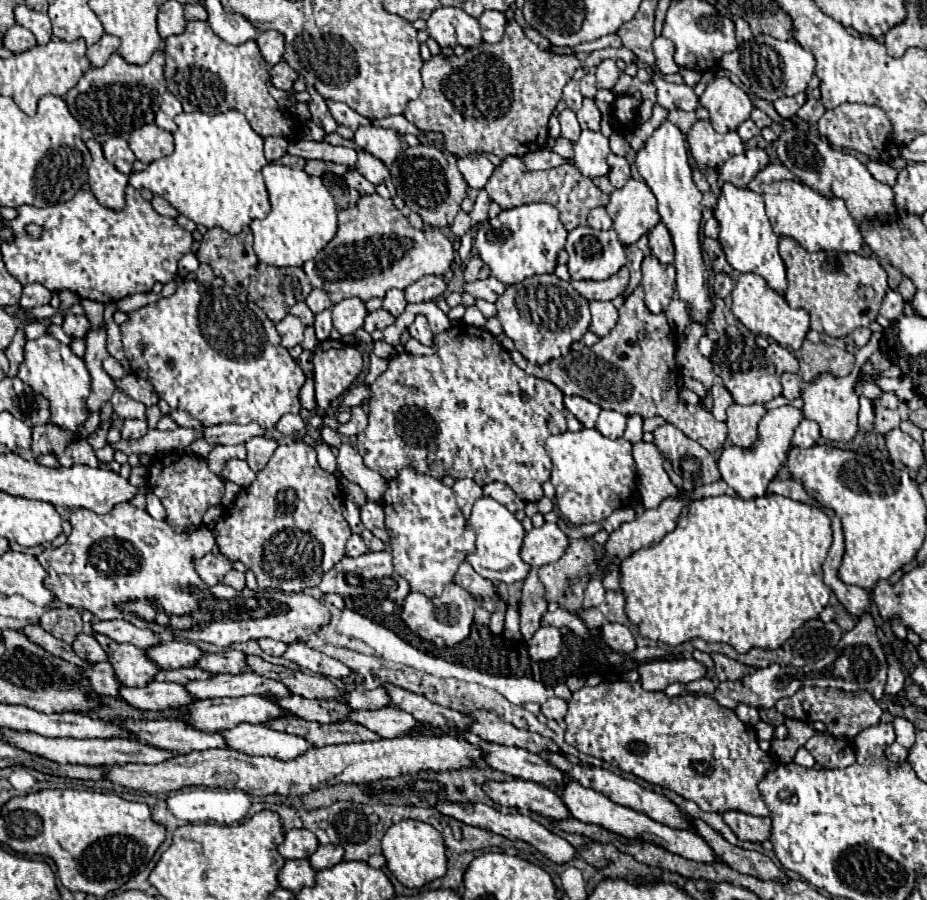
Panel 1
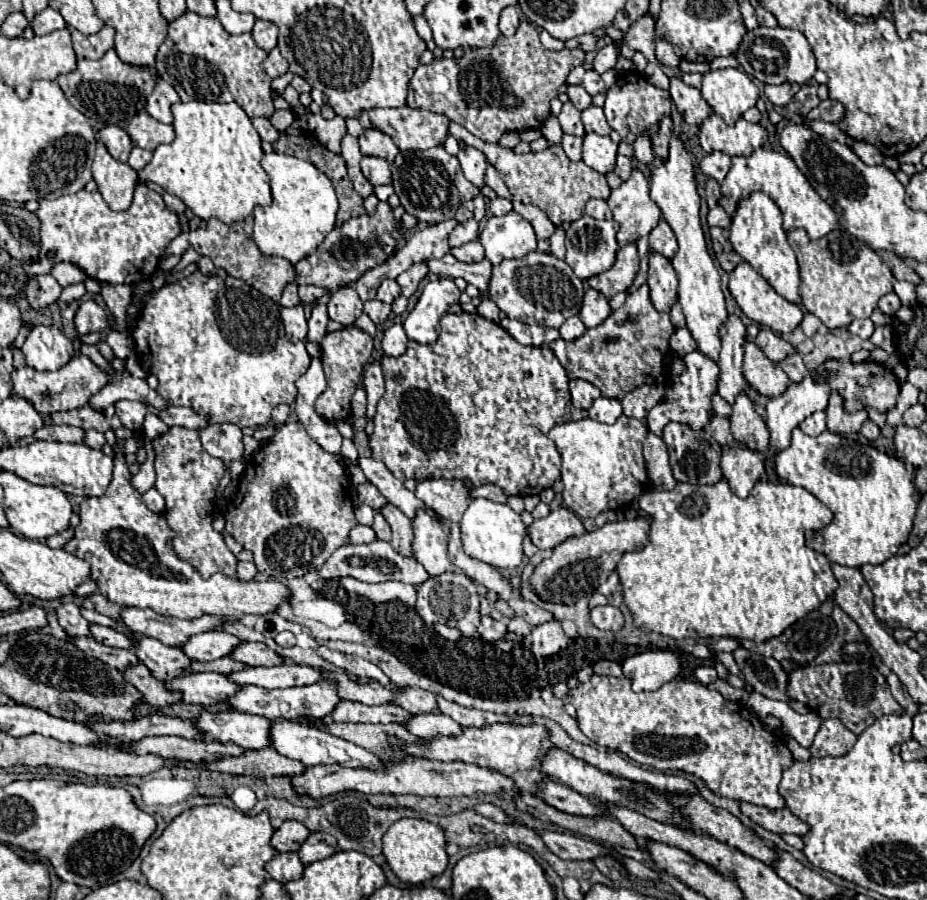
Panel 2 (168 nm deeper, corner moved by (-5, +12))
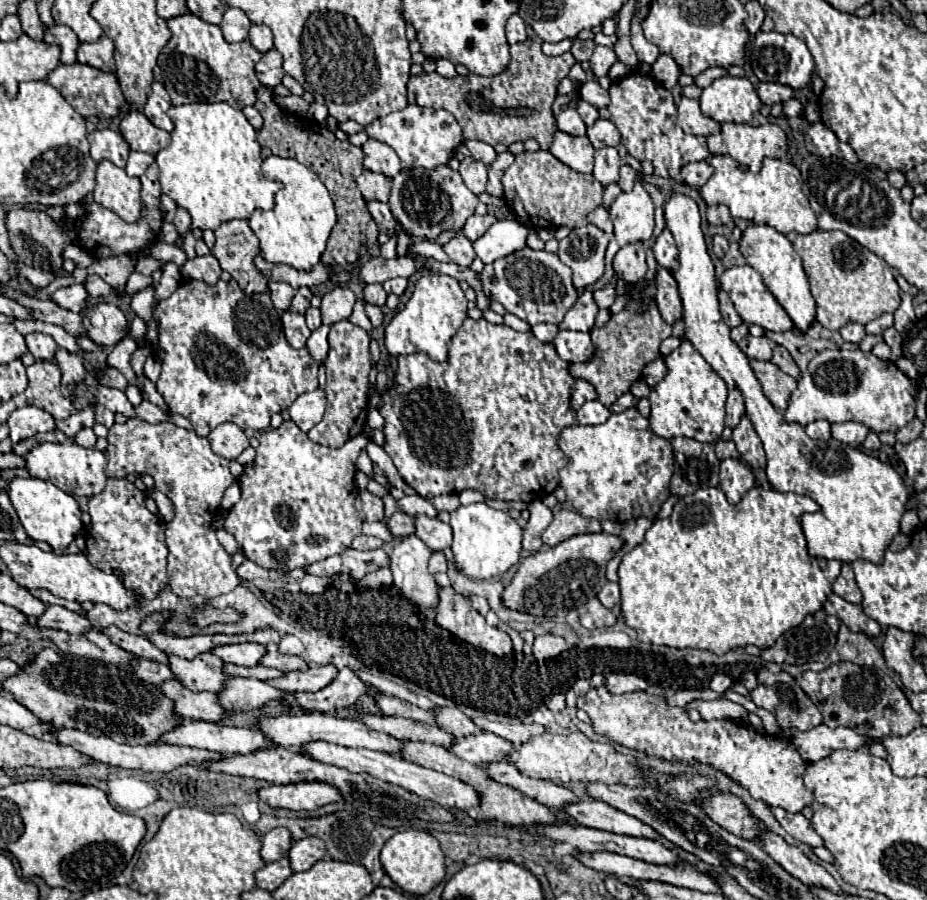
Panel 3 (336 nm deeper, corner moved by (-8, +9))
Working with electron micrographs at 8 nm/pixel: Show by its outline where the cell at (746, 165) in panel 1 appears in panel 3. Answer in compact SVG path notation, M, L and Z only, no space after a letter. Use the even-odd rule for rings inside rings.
M697 161L697 163L687 163L673 177L673 181L683 183L683 185L691 185L691 187L701 187L709 177L711 177L711 167L707 167L707 161Z

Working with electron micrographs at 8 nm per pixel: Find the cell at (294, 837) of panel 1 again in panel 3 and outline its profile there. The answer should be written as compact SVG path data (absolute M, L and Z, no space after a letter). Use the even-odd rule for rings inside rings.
M273 829L261 837L261 859L271 863L281 859L291 849L291 833L287 829Z

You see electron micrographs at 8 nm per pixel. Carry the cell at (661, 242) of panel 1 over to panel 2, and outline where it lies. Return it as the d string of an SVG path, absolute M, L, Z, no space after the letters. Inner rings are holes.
M660 218L656 228L650 232L650 248L654 252L660 252L666 258L672 258L678 252L676 236L674 236L670 224L664 218Z

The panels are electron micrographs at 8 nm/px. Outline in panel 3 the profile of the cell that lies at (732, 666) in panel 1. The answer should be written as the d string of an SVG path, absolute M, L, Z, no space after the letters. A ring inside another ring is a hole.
M761 669L757 679L759 679L759 685L757 685L757 689L751 691L751 699L757 707L771 711L781 729L789 727L789 729L797 729L797 731L809 731L811 727L817 727L819 723L823 723L819 709L811 703L811 699L807 699L805 691L799 687L799 683L789 673L785 673L785 671L771 673L767 669Z

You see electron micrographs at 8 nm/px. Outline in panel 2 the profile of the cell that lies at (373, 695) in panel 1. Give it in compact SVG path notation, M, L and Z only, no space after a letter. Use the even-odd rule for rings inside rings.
M412 686L400 688L396 692L396 696L394 696L394 704L402 706L410 714L416 714L416 712L440 712L438 706L436 706L436 696L432 692L422 690L422 688L412 688Z

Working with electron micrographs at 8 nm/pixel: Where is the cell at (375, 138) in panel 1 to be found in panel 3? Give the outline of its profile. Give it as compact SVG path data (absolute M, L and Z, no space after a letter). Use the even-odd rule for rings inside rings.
M369 139L365 145L363 145L363 153L365 153L365 159L363 159L363 167L367 171L373 171L373 173L381 173L385 175L387 179L393 179L401 167L399 167L399 157L395 155L395 151L391 147L387 147L385 143L379 143L377 139Z

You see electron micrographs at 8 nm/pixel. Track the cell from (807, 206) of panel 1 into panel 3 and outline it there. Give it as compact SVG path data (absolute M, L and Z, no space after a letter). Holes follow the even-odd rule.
M711 155L709 165L713 167L713 175L699 189L701 199L707 205L723 203L729 207L733 219L765 223L781 233L811 233L817 229L815 213L811 211L807 197L801 191L801 175L793 163L765 159L763 169L759 173L751 173L747 167L739 167L739 163L735 163L729 155Z

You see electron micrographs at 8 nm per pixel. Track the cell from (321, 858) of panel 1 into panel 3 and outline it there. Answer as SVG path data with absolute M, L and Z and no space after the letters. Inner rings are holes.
M305 837L301 841L295 841L295 845L289 849L287 857L289 857L291 869L295 873L299 873L299 871L311 869L319 859L323 859L325 853L327 853L327 849L323 847L323 841L319 837Z

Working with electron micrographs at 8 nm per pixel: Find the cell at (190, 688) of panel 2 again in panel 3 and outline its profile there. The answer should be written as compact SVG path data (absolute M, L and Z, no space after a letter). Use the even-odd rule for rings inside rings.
M233 677L227 681L223 693L219 693L219 701L227 711L257 711L271 701L283 703L291 693L271 687L259 679L243 679Z

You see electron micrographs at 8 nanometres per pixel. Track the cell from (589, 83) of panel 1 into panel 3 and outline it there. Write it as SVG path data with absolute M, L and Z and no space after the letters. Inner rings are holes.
M587 81L581 85L581 91L579 91L579 97L587 103L591 103L593 107L601 109L601 107L607 107L609 105L609 93L597 83L597 81Z

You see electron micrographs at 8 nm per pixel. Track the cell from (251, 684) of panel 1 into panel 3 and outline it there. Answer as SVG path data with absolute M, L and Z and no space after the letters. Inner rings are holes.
M323 665L323 667L309 667L307 671L289 671L287 675L279 677L279 679L271 679L267 683L271 683L273 687L279 687L283 691L309 691L309 693L315 693L323 687L327 687L335 677L337 677L337 667L335 665Z

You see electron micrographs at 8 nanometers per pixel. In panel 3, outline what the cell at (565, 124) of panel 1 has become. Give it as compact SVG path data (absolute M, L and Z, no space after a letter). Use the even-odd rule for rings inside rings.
M565 107L559 115L557 115L557 127L563 133L569 135L585 135L585 123L581 121L579 113L573 107Z

